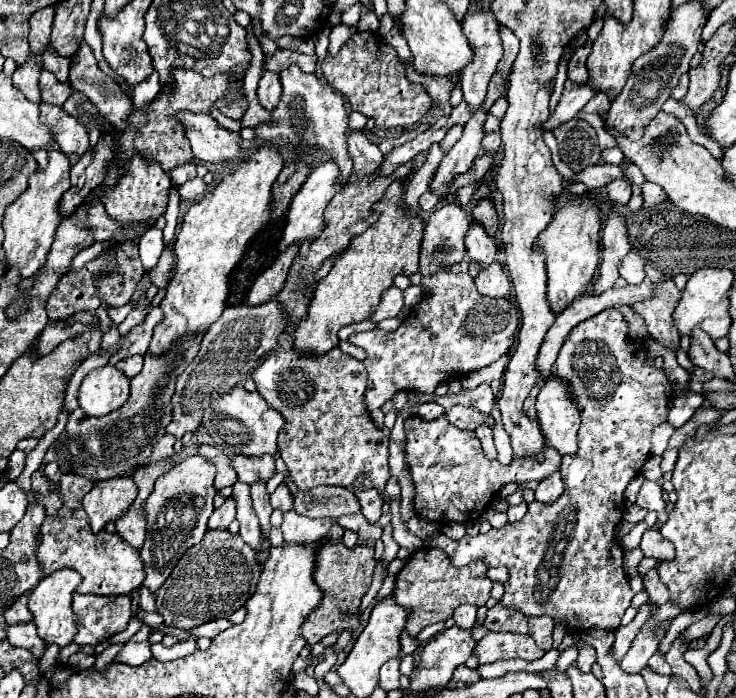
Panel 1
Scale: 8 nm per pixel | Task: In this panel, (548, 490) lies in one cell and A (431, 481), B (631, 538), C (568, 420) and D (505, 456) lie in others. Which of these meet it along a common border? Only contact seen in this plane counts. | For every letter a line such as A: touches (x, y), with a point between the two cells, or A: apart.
A: touches (548, 475)
B: apart
C: apart
D: apart

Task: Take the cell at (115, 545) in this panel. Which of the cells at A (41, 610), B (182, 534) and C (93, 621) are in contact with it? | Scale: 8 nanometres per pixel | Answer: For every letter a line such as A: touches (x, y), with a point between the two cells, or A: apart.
A: touches (72, 569)
B: touches (143, 567)
C: touches (102, 595)

